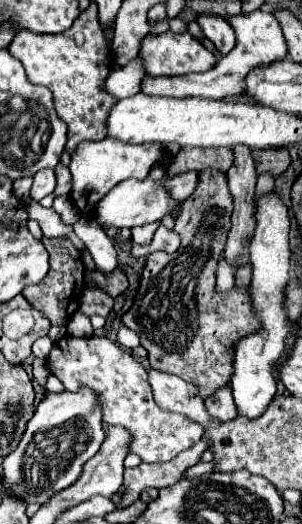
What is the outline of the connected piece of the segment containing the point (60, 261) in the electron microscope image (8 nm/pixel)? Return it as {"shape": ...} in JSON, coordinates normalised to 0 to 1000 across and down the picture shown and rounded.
{"shape":[[[142,454],[142,466],[162,481],[162,504],[169,515],[149,531],[142,542],[129,546],[89,546],[89,553],[76,553],[76,565],[89,569],[89,576],[129,592],[162,615],[169,622],[215,622],[235,607],[235,599],[262,588],[262,573],[281,550],[281,508],[268,496],[268,481],[242,469],[242,462],[228,454]]]}

